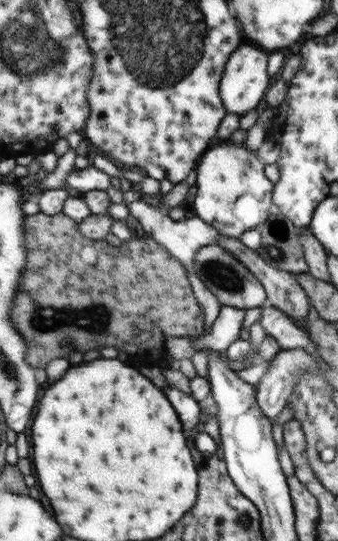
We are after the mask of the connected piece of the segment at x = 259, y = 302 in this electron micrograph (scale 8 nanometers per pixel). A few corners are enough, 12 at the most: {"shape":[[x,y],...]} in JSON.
{"shape":[[206,245],[194,272],[222,306],[268,305],[261,282],[233,253]]}

